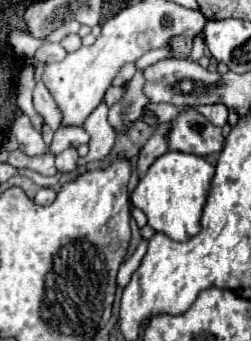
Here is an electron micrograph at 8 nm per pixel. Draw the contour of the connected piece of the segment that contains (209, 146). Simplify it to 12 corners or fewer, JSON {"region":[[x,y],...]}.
{"region":[[197,110],[181,112],[169,150],[207,156],[223,132]]}

